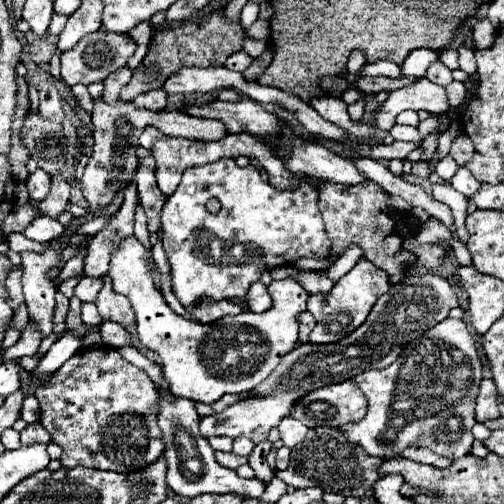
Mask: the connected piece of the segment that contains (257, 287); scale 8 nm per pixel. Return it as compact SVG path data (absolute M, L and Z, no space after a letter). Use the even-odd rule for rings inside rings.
M253 282L245 294L245 306L249 312L265 312L271 306L267 286L263 286L261 282Z

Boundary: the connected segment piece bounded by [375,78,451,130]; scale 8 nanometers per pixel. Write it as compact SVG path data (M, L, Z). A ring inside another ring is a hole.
M419 78L415 84L389 92L389 98L381 104L375 114L375 122L379 128L389 130L395 124L395 118L403 110L427 110L427 112L447 112L451 108L447 92L443 86L429 82L427 78Z

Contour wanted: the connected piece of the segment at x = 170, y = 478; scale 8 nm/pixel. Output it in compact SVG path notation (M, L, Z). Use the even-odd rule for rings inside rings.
M177 398L175 402L161 400L159 426L163 430L165 458L167 458L167 482L171 490L185 498L195 498L199 494L237 494L241 498L259 498L265 492L265 482L255 478L241 478L235 470L223 468L213 456L213 448L197 430L199 414L193 402Z

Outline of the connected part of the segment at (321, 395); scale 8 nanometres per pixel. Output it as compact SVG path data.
M345 380L341 384L323 386L319 390L305 394L303 398L299 398L291 408L291 418L301 420L309 428L317 428L317 426L333 426L335 428L335 426L345 424L345 422L359 422L365 416L365 412L367 412L365 394L361 394L361 390L357 390L353 386L353 382Z

